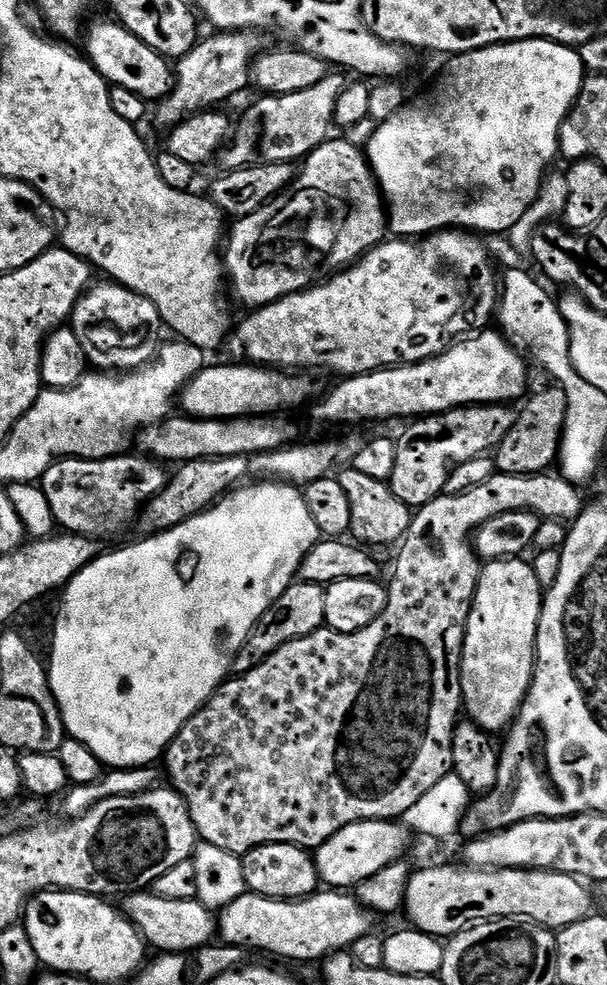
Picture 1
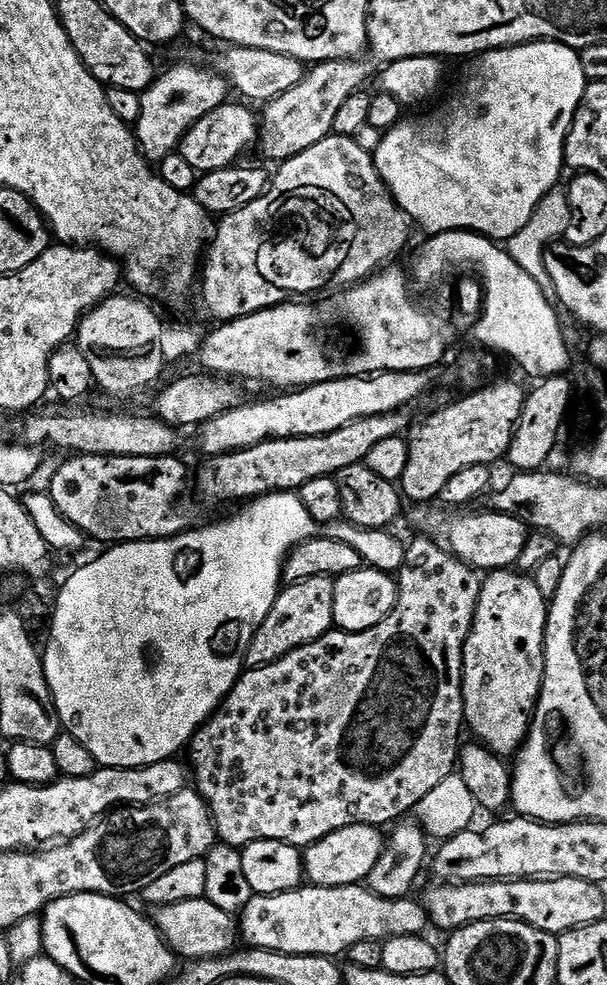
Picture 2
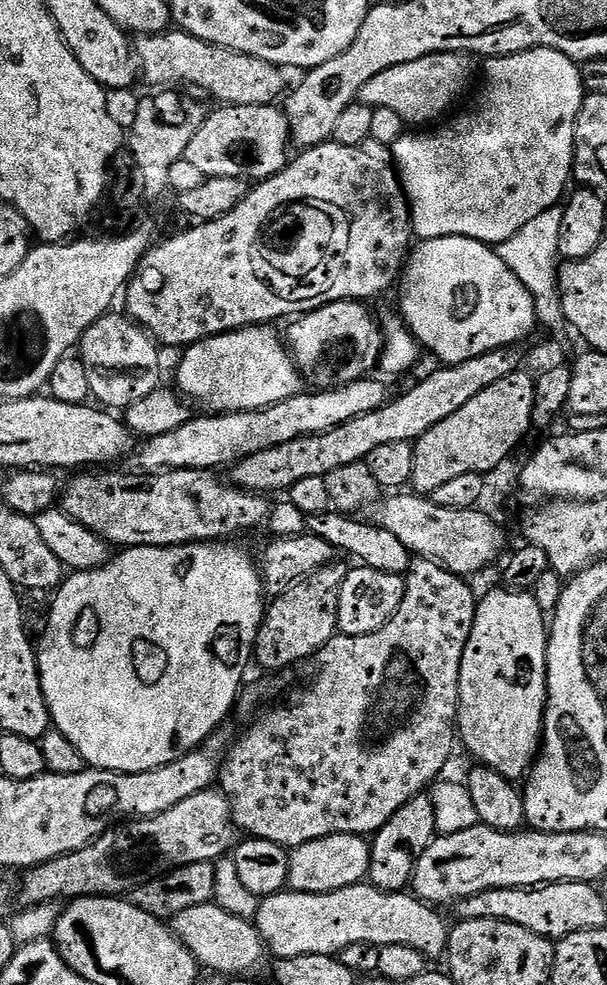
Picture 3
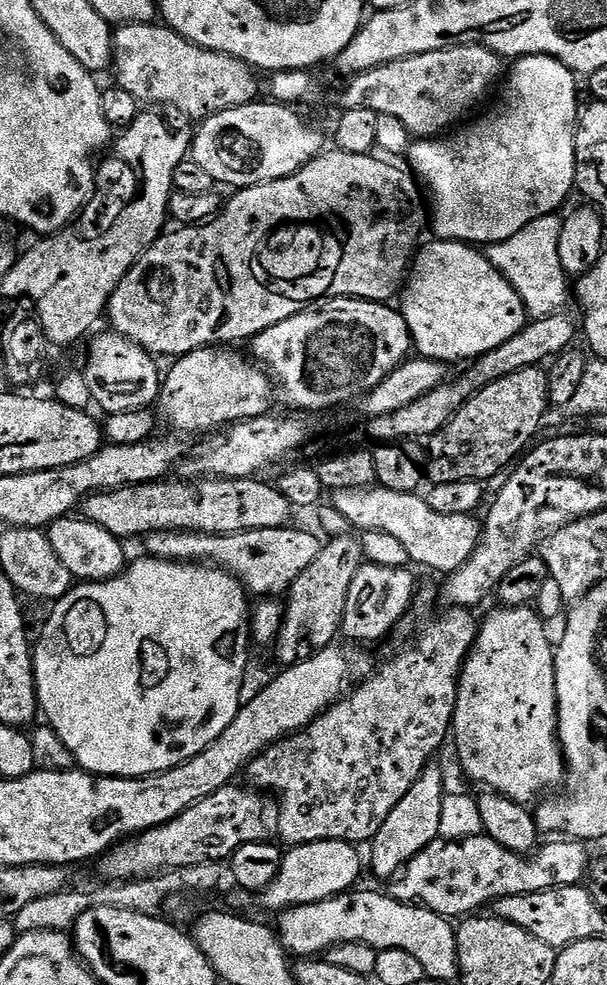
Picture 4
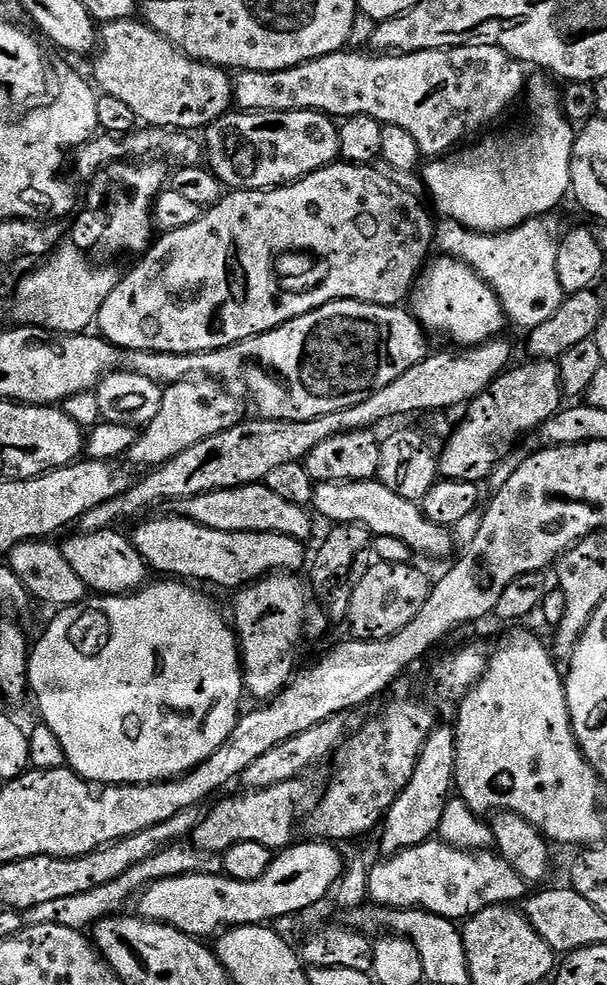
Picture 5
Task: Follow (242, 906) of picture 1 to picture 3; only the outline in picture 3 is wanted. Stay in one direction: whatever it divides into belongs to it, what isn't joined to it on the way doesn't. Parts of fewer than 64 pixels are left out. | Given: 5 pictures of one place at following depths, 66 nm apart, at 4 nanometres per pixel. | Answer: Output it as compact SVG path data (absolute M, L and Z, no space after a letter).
M371 882L351 884L333 892L294 892L285 890L276 892L272 896L261 899L256 919L256 929L264 939L264 947L273 957L285 960L298 958L302 954L326 954L339 957L346 946L359 944L373 944L375 948L393 948L394 946L410 946L410 950L418 950L425 958L432 956L443 957L448 951L449 925L444 925L444 920L439 916L433 905L409 894L402 892L383 892L372 885Z

